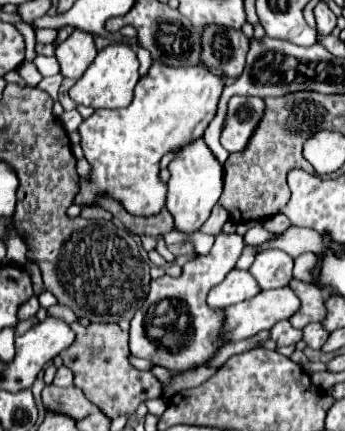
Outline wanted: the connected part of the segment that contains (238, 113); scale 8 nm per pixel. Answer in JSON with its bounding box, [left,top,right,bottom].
[221,96,265,152]

